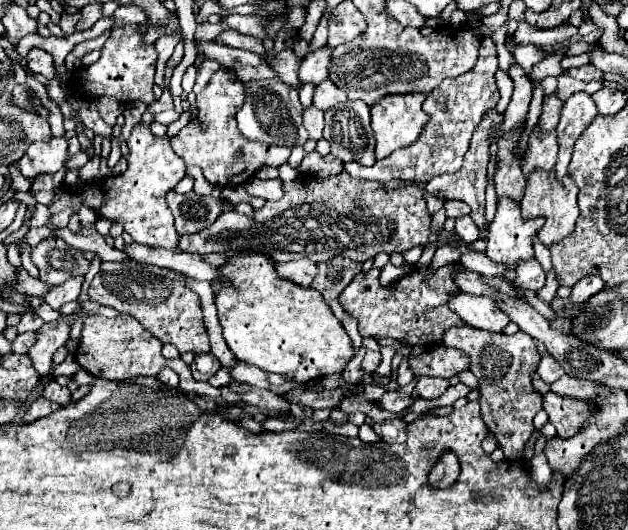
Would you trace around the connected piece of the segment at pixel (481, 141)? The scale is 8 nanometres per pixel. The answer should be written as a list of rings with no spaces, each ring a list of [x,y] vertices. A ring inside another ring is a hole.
[[[488,110],[488,114],[482,118],[480,126],[478,126],[478,132],[472,136],[472,142],[470,142],[470,150],[468,154],[464,156],[464,166],[460,168],[460,172],[456,174],[444,174],[440,178],[432,178],[432,182],[426,184],[426,190],[440,198],[440,200],[464,200],[472,212],[470,212],[470,218],[476,222],[478,230],[480,230],[480,238],[484,238],[484,230],[486,230],[486,214],[484,214],[484,190],[486,190],[486,184],[488,184],[488,178],[486,178],[486,166],[488,166],[488,160],[490,160],[490,152],[488,152],[488,146],[490,146],[490,140],[488,140],[488,130],[492,126],[496,126],[496,130],[500,128],[500,122],[502,122],[502,114],[498,114],[496,110]]]

